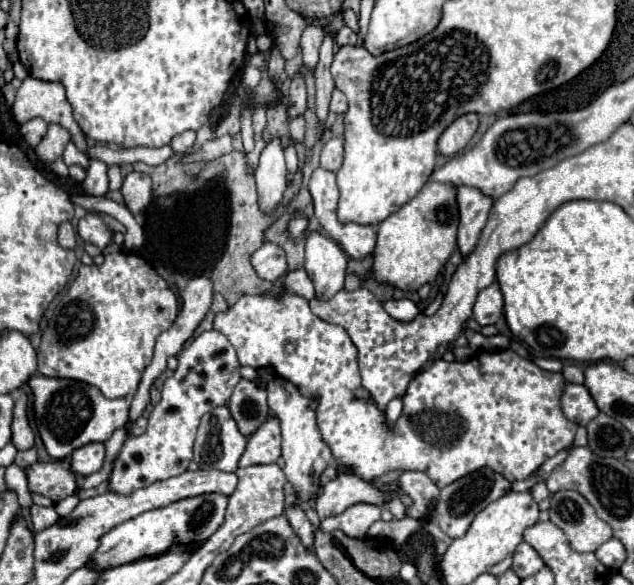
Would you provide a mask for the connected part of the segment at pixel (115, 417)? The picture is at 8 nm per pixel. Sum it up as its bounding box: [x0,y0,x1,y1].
[29,375,131,459]

